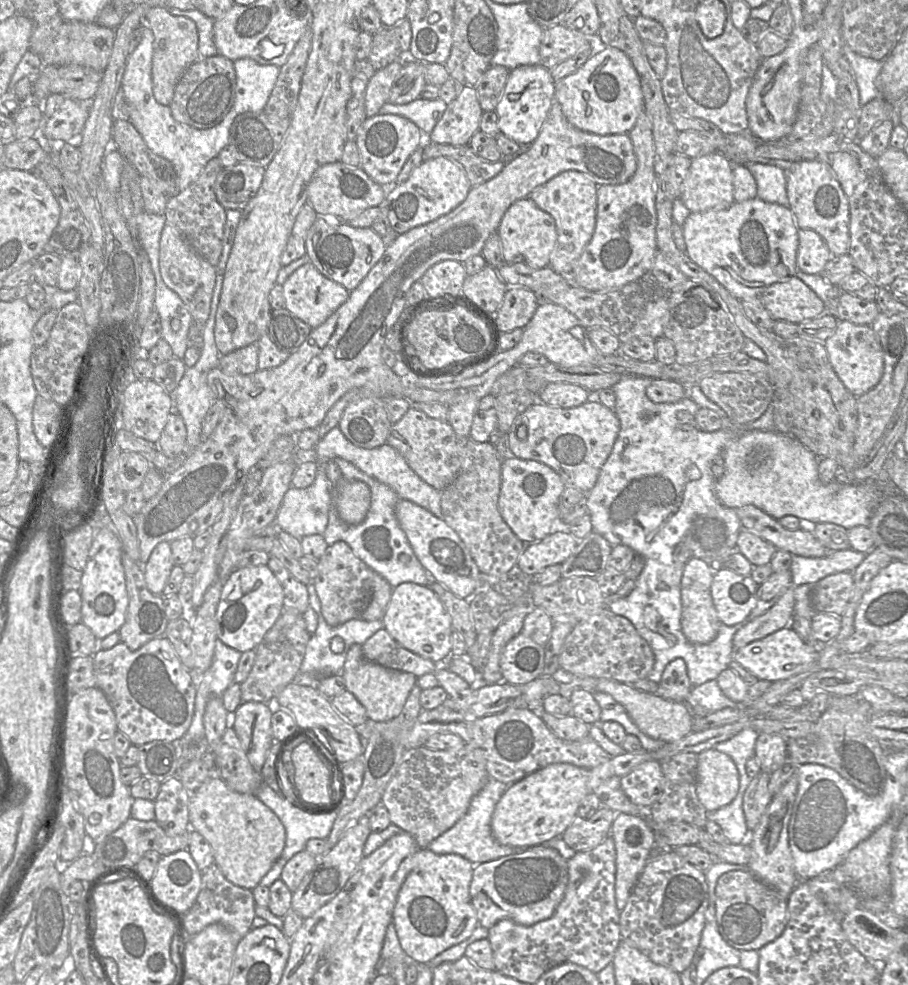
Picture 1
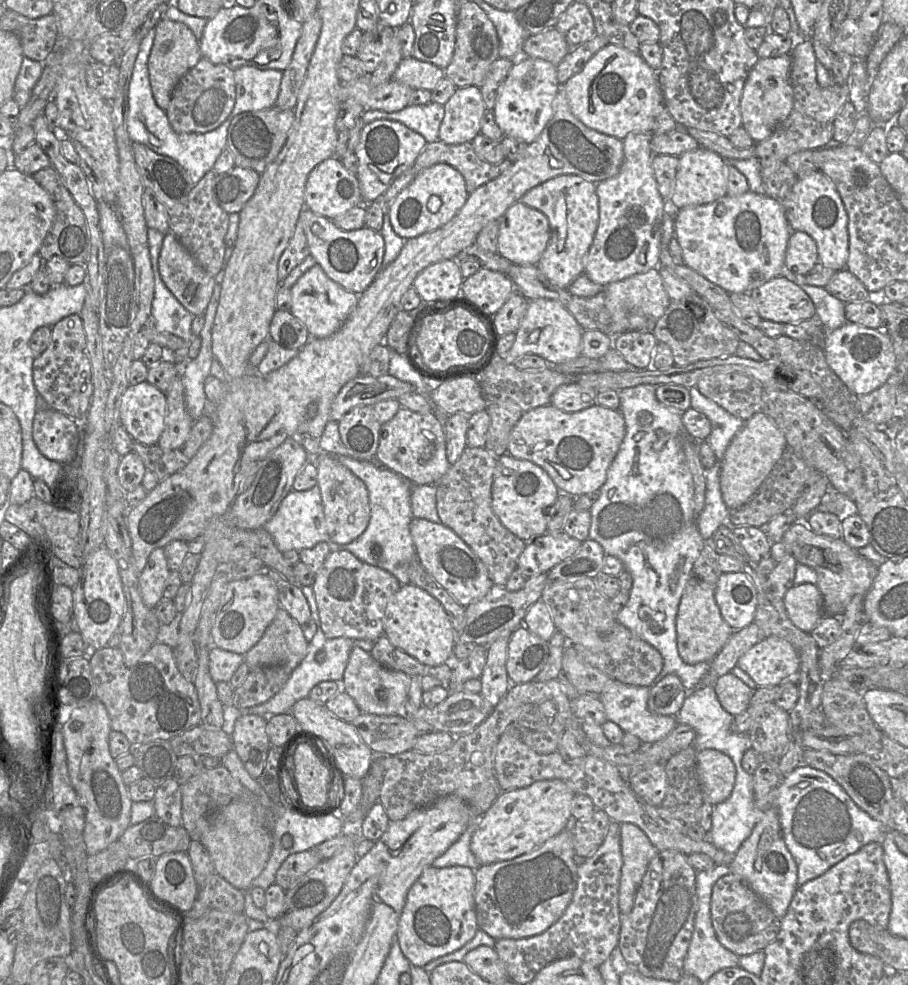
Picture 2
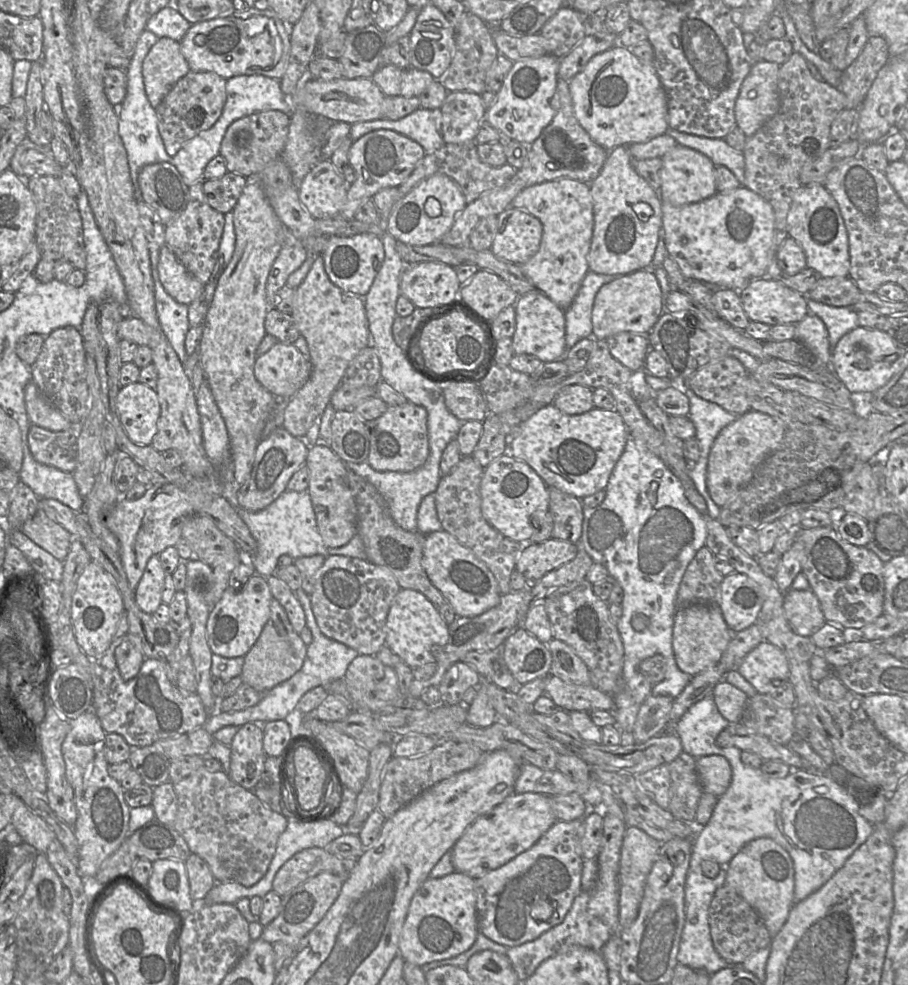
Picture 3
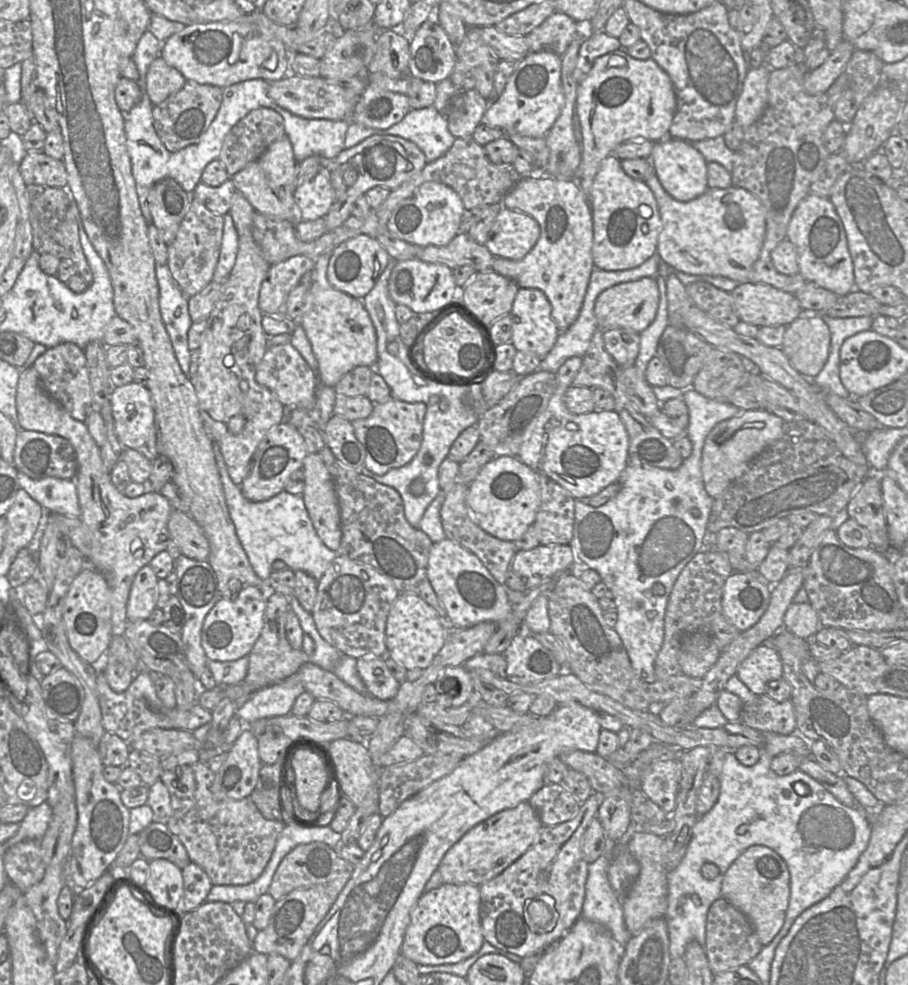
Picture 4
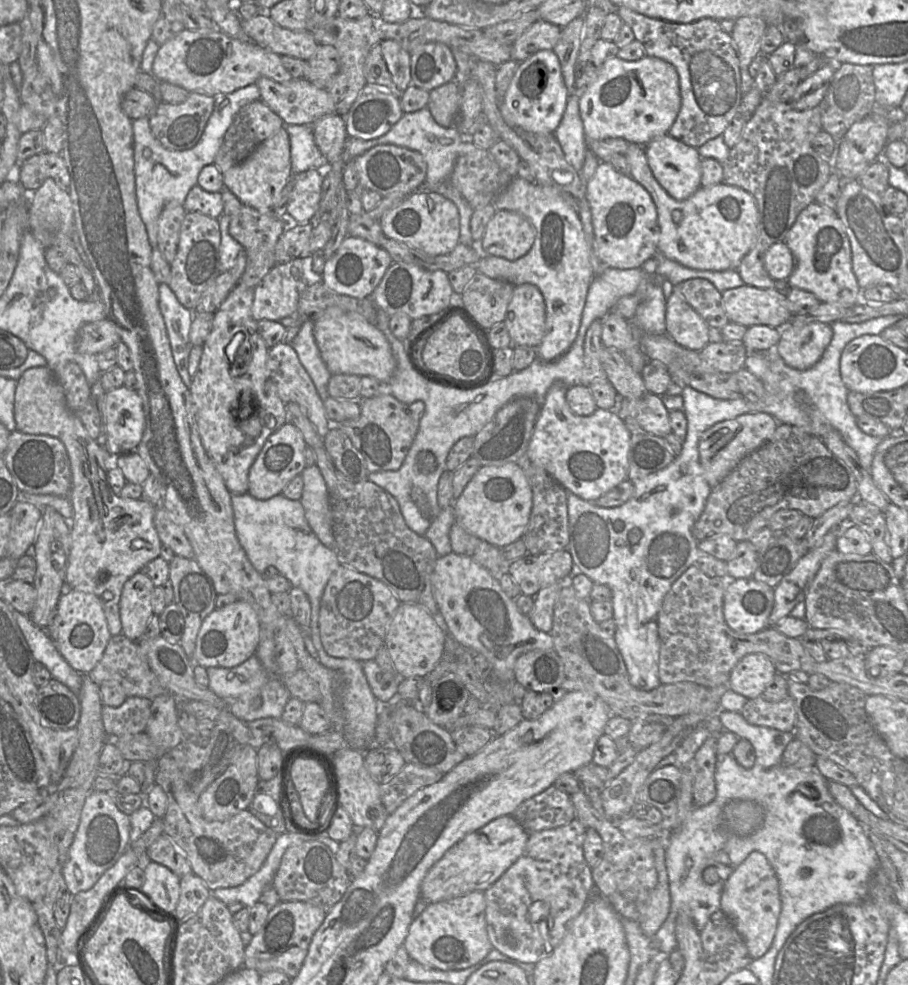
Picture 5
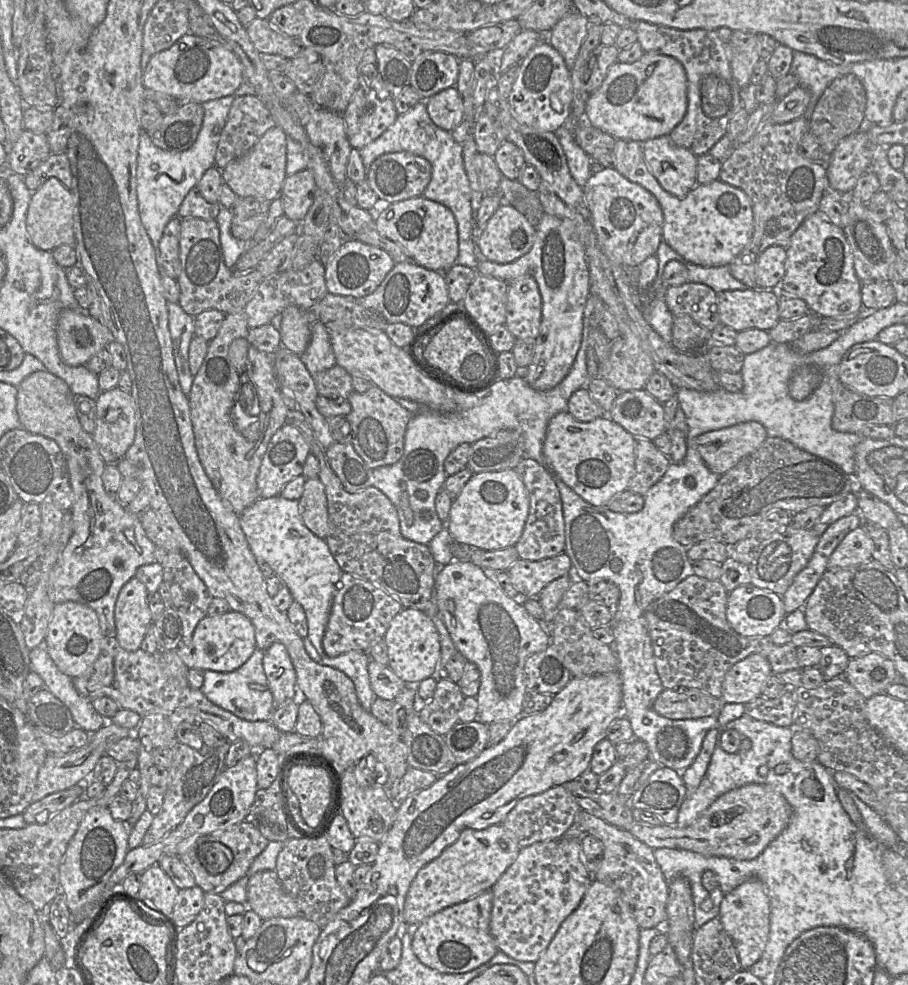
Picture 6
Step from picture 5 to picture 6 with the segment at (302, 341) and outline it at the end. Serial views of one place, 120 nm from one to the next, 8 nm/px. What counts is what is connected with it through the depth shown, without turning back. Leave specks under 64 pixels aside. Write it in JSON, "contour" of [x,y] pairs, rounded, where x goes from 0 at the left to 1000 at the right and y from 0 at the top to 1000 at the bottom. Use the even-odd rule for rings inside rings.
{"contour":[[[352,327],[343,330],[343,346],[329,361],[336,373],[346,382],[370,371],[370,363],[365,351],[365,338]]]}

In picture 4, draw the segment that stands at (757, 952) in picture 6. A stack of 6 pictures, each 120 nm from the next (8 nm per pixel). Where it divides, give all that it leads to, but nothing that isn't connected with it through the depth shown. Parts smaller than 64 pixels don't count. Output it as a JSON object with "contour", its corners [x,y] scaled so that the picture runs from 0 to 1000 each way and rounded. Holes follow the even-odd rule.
{"contour":[[[826,859],[798,885],[794,910],[820,928],[839,960],[846,959],[861,942],[869,918],[870,887],[865,874],[845,859]]]}

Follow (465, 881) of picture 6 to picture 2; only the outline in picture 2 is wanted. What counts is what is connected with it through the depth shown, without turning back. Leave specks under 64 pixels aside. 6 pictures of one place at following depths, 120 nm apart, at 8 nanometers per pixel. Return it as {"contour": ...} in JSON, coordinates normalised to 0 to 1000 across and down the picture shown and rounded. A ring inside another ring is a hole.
{"contour":[[[617,791],[596,792],[584,798],[553,803],[529,830],[518,862],[530,878],[565,872],[585,865],[628,840],[633,805]]]}

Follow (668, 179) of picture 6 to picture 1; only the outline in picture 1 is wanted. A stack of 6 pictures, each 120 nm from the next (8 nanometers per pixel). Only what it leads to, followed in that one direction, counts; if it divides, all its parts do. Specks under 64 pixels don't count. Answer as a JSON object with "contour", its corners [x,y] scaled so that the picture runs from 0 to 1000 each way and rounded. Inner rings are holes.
{"contour":[[[792,154],[761,161],[761,166],[749,191],[749,203],[760,215],[773,215],[803,210],[809,205],[807,199],[807,166]]]}

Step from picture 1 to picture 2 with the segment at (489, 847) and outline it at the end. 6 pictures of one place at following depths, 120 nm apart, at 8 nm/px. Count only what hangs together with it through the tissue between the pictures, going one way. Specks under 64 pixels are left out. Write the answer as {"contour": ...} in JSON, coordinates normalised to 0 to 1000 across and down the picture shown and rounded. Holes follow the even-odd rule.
{"contour":[[[521,829],[507,850],[486,869],[480,871],[476,879],[481,881],[512,879],[522,884],[530,879],[518,862],[518,855],[530,829]]]}

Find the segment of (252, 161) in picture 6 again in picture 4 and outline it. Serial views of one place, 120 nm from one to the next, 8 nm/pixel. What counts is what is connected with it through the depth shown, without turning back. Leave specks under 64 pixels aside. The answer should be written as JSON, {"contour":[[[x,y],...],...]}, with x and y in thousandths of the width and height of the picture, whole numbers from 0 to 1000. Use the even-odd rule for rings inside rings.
{"contour":[[[316,138],[301,144],[281,163],[254,180],[260,193],[267,196],[281,214],[309,221],[322,226],[333,224],[331,215],[324,202],[325,170],[327,163]]]}

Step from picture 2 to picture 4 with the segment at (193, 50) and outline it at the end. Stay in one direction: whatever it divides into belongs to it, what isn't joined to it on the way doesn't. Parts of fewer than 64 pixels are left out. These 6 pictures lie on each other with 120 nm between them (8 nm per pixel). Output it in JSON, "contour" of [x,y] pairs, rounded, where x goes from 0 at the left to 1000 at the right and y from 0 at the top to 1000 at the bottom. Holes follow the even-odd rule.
{"contour":[[[176,56],[167,62],[163,69],[161,93],[171,108],[199,91],[205,82],[200,74],[185,66]]]}

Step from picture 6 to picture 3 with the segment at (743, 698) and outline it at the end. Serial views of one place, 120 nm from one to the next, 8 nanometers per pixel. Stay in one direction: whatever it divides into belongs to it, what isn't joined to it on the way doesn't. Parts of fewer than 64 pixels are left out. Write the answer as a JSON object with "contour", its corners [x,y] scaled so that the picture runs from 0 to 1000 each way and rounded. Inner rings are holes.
{"contour":[[[840,650],[814,674],[812,681],[836,705],[847,706],[860,693],[868,691],[869,675],[863,663]]]}

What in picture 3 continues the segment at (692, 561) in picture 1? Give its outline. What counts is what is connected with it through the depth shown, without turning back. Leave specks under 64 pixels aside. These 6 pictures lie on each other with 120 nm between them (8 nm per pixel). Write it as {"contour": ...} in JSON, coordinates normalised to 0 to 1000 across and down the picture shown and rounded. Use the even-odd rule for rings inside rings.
{"contour":[[[764,613],[744,620],[740,656],[747,678],[764,687],[791,675],[807,643],[787,613]]]}

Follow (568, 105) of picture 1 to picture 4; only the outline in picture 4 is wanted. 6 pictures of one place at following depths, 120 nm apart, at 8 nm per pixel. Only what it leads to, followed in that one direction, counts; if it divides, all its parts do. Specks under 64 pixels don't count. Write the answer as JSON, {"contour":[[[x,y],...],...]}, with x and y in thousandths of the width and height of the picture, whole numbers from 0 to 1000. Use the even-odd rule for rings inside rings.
{"contour":[[[683,49],[678,52],[661,57],[654,62],[653,68],[648,78],[642,83],[640,83],[635,88],[633,117],[639,125],[640,134],[641,134],[641,159],[634,178],[631,181],[629,181],[634,184],[637,189],[643,195],[643,197],[648,201],[649,207],[650,207],[650,194],[652,191],[652,187],[663,163],[669,158],[674,156],[678,149],[681,149],[683,146],[688,144],[705,143],[705,142],[716,142],[718,144],[726,144],[733,140],[739,140],[737,138],[737,131],[741,119],[743,117],[743,113],[744,113],[744,96],[743,96],[743,90],[741,84],[737,76],[717,58],[713,61],[699,60],[691,54],[689,50]]]}

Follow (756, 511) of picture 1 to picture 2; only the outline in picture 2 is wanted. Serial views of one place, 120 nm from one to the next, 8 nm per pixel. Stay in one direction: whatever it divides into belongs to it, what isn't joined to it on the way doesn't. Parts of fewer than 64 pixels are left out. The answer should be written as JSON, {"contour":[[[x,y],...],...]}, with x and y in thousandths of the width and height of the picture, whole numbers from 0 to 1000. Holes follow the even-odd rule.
{"contour":[[[889,527],[878,528],[860,549],[870,557],[879,573],[888,574],[899,581],[899,595],[905,604],[907,624],[925,627],[937,609],[944,604],[953,606],[961,594],[967,575],[948,564],[944,557],[934,554],[926,546],[916,547],[899,542],[889,534]]]}

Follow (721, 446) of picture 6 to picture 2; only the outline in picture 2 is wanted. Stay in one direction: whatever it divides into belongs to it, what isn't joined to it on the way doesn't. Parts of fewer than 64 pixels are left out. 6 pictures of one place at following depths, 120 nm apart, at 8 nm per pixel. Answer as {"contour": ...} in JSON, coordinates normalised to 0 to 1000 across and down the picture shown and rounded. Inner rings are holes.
{"contour":[[[835,418],[820,427],[794,469],[793,497],[804,519],[815,516],[829,504],[867,455],[863,441],[843,419]]]}

